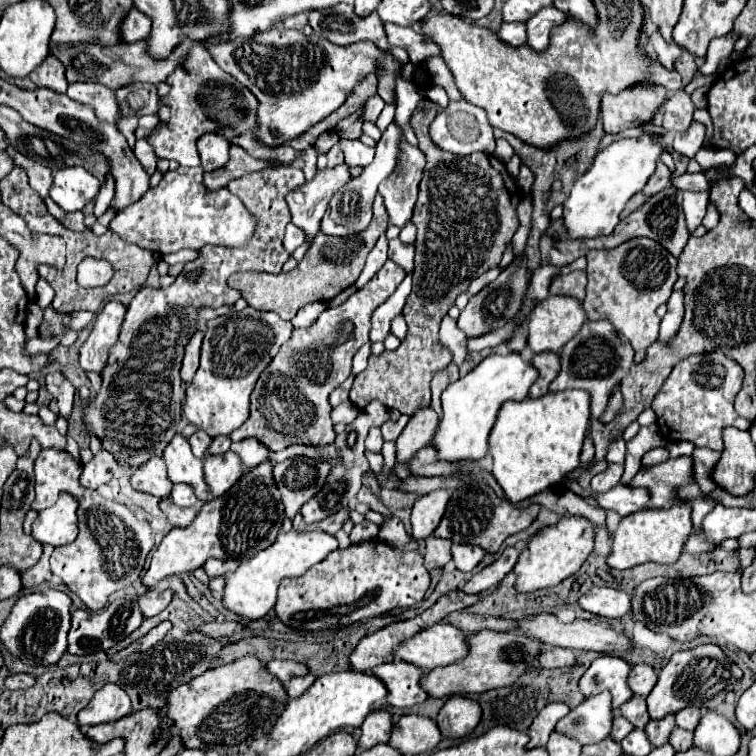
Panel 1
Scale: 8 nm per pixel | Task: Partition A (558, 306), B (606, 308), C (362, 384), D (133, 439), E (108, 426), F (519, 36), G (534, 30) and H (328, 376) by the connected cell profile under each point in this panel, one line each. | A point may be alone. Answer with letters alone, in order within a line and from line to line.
A
B
C
D E
F
G
H

